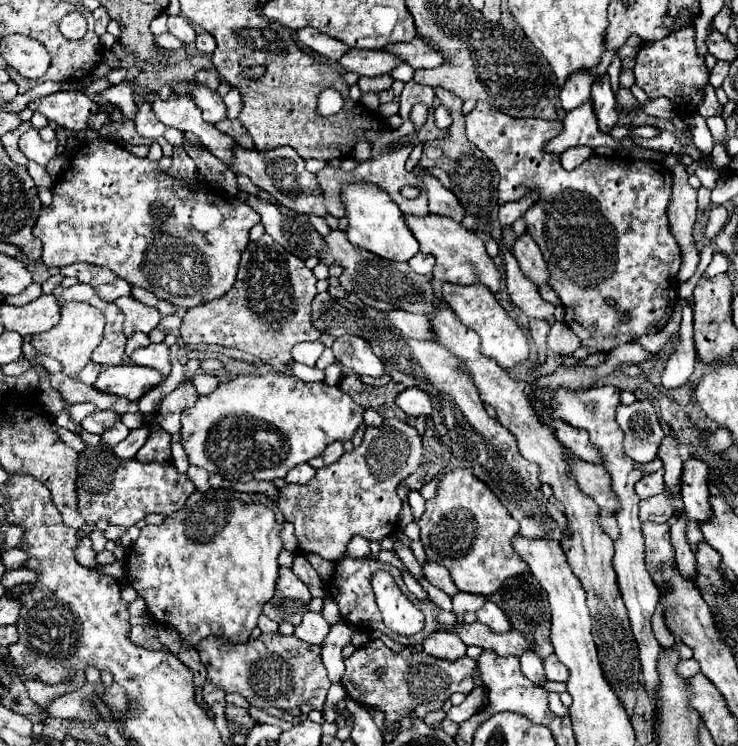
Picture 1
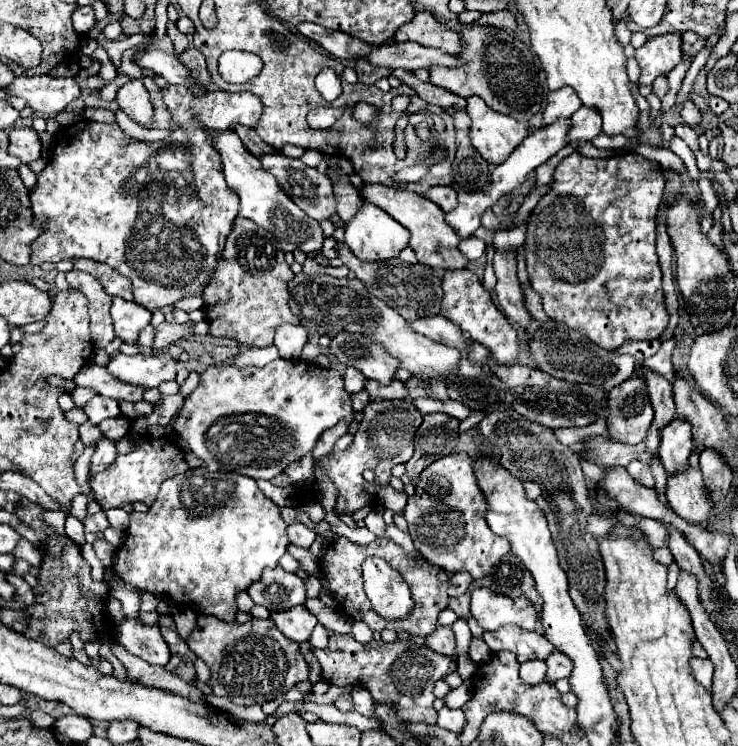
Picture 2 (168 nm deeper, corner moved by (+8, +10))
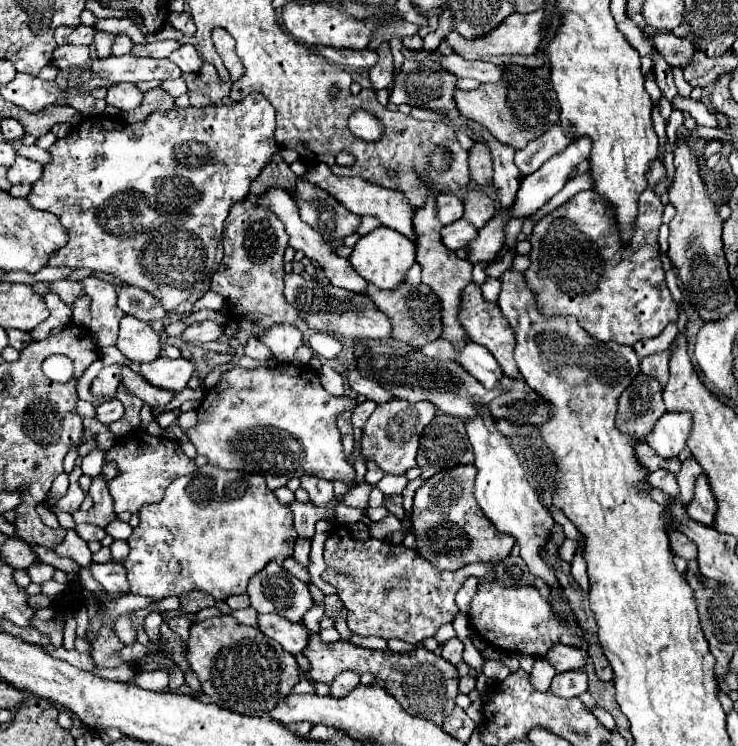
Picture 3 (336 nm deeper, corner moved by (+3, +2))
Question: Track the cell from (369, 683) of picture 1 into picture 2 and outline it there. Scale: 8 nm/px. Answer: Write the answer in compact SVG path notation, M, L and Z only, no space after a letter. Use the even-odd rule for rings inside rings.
M331 634L327 648L313 648L313 654L321 664L325 682L335 686L363 686L377 702L395 704L399 714L409 722L425 724L435 724L437 721L437 711L433 708L435 682L457 670L453 658L441 656L427 646L401 640L371 640L369 644L361 644L351 634Z

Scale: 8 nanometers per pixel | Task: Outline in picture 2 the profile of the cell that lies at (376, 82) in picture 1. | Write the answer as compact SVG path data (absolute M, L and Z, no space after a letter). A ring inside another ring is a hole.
M401 68L394 69L391 75L409 85L419 98L423 98L428 104L441 106L445 110L447 108L465 110L465 106L467 106L465 98L459 98L459 96L455 96L455 94L451 94L451 92L447 92L447 90L443 90L443 88L435 86L430 82L422 82L415 78L414 74L408 70Z

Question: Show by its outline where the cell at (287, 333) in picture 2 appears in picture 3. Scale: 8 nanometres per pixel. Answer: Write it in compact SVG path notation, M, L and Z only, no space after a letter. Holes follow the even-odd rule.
M288 324L272 326L272 330L268 332L270 334L260 338L260 342L264 342L272 350L278 362L292 362L296 350L302 346L302 332Z

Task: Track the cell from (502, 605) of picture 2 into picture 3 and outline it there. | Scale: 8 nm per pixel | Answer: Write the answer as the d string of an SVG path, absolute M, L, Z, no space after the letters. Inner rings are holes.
M494 578L482 580L478 594L472 600L470 626L492 646L510 652L524 652L530 656L544 656L548 648L556 642L568 646L582 646L582 630L578 626L562 624L562 620L554 616L550 604L538 594L534 586L504 588Z

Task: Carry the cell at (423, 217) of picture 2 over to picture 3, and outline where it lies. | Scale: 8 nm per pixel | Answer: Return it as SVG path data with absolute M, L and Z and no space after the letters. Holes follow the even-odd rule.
M322 162L322 164L316 164L310 172L304 174L304 178L308 178L308 182L312 182L312 184L316 184L316 186L322 186L322 190L326 190L328 194L332 194L338 202L342 202L344 206L348 206L348 210L352 210L354 214L358 214L358 216L364 216L364 214L376 216L384 226L388 226L388 228L404 234L404 236L410 238L412 242L416 240L414 228L412 228L412 218L414 218L416 206L412 206L402 192L376 186L376 184L366 182L366 180L362 180L362 178L336 176L336 174L332 174L332 168L326 166L324 162Z

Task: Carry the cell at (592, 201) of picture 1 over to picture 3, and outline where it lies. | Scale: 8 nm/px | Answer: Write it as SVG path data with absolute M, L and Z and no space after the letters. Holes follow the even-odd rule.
M662 162L658 174L648 172L648 188L638 200L638 216L630 244L622 244L614 206L596 190L574 194L564 206L534 226L530 236L532 264L526 270L526 282L544 316L576 316L578 324L590 336L624 346L632 346L644 338L656 338L670 322L678 320L678 308L660 266L658 246L664 206L654 188L664 178L666 168Z

